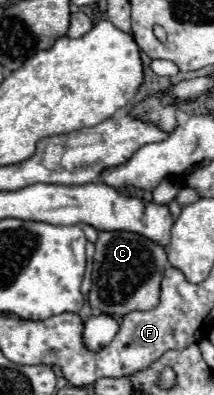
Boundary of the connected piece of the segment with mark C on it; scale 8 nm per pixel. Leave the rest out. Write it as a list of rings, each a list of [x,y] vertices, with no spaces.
[[[100,231],[94,253],[90,307],[94,315],[112,315],[116,319],[132,311],[150,311],[160,303],[160,281],[166,271],[166,251],[154,241],[128,231]]]

